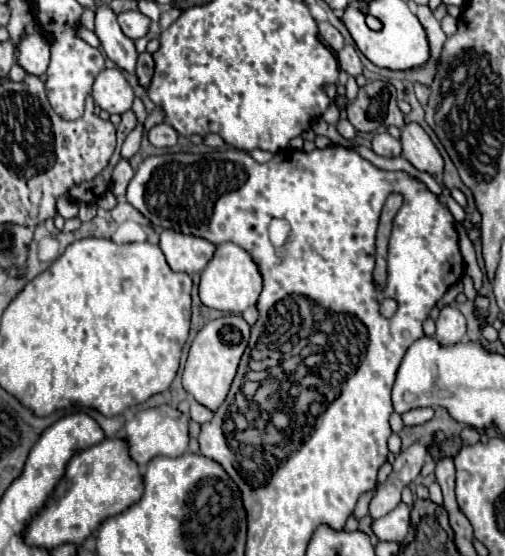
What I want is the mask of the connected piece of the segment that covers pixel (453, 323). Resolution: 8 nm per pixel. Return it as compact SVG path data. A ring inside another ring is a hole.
M445 306L439 312L439 318L435 320L437 332L435 332L435 340L441 346L453 346L457 342L461 342L465 338L465 318L463 314L455 308L455 306Z

